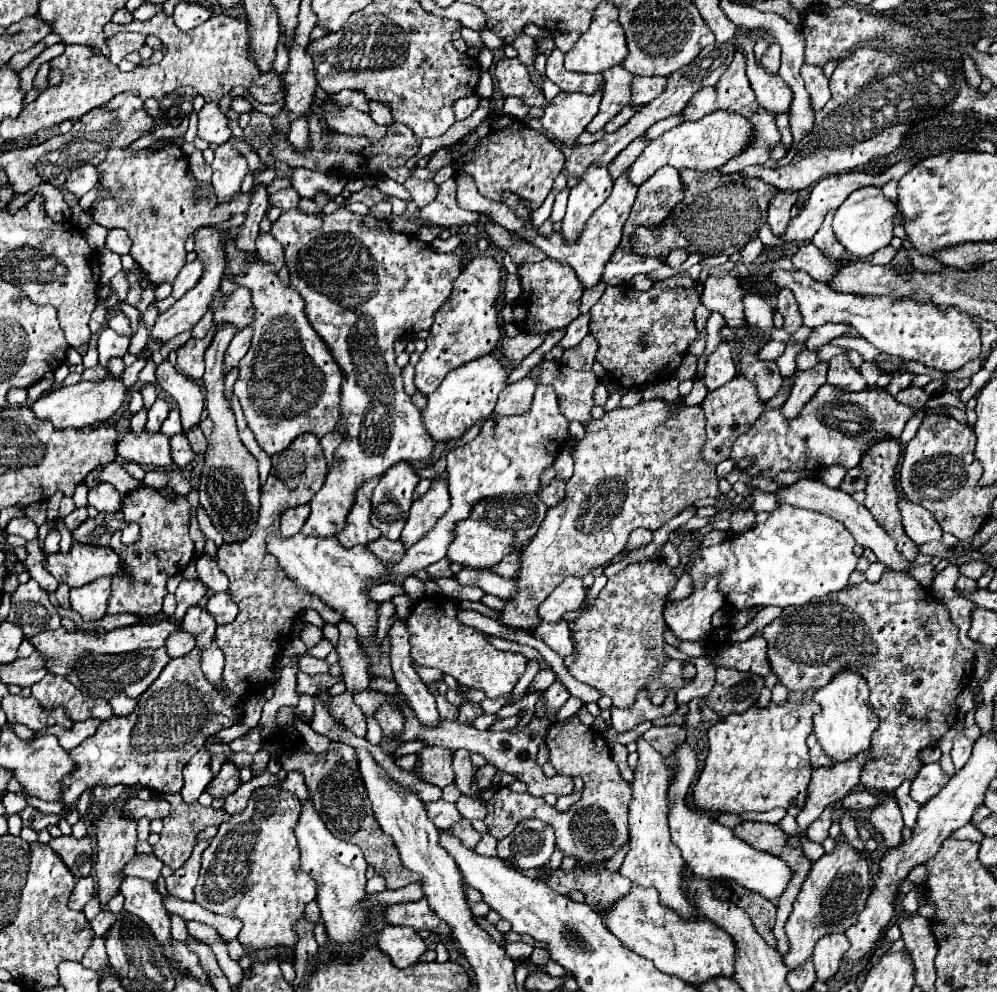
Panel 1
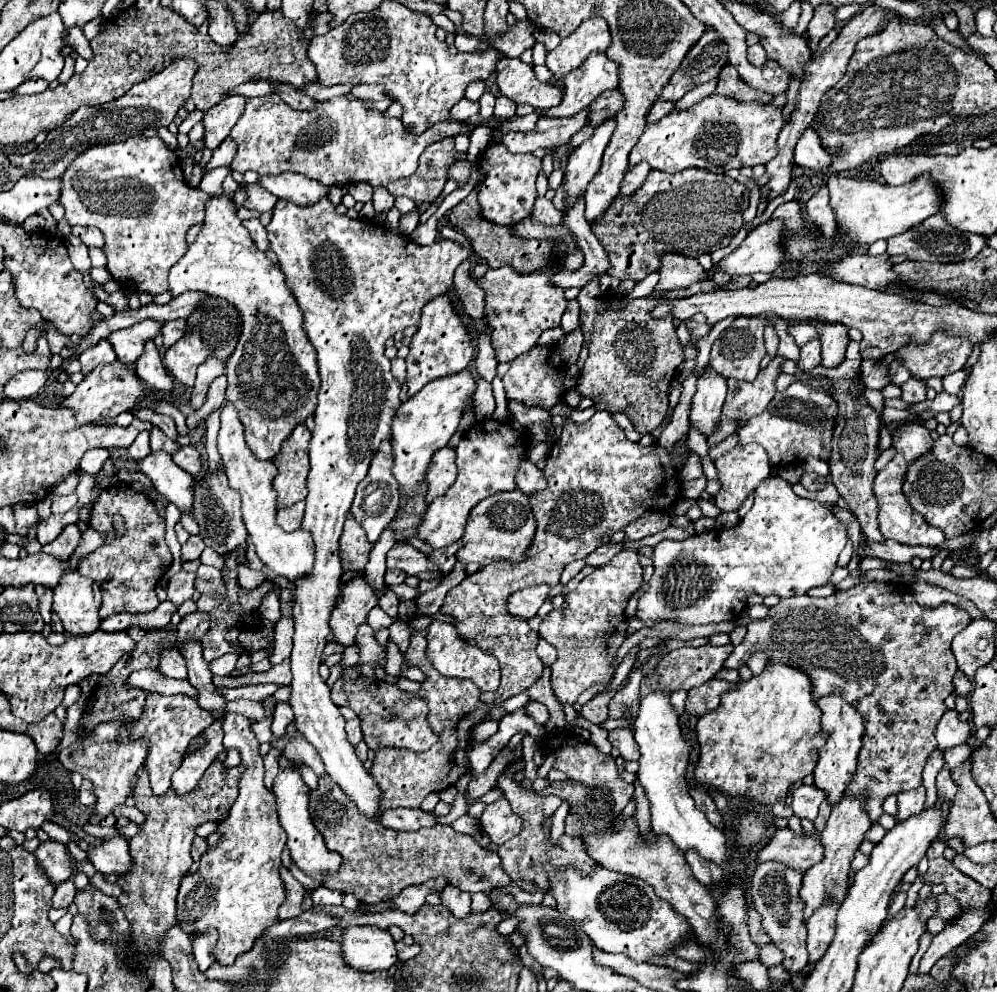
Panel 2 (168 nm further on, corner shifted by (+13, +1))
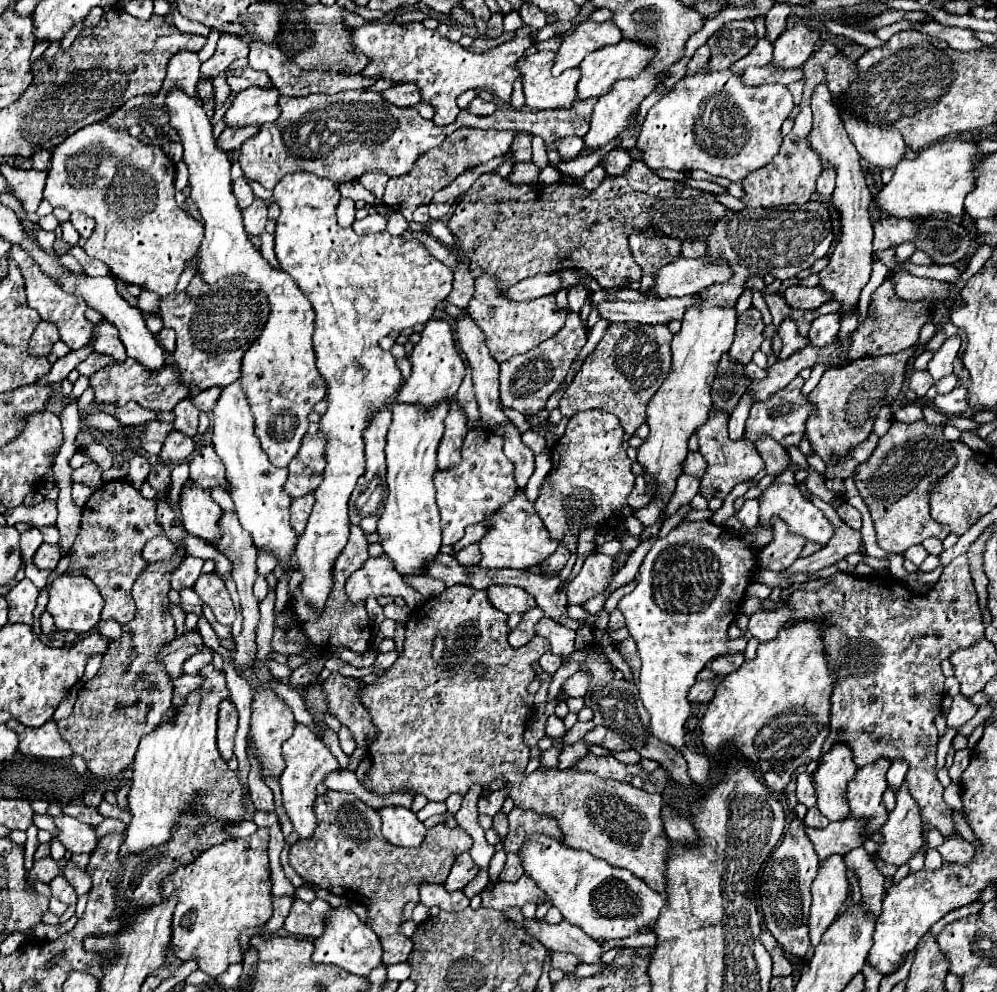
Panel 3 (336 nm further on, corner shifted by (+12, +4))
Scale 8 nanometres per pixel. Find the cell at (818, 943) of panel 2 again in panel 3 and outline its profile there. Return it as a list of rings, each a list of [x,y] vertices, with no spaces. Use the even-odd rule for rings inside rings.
[[[830,855],[820,861],[818,875],[812,883],[812,911],[810,911],[810,941],[818,945],[822,933],[840,915],[848,899],[846,865],[840,855]]]

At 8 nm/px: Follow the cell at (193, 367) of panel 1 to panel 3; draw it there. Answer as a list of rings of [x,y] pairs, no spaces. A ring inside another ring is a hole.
[[[194,275],[194,279],[184,291],[178,291],[174,295],[166,295],[160,299],[158,313],[162,315],[164,327],[166,329],[170,327],[176,331],[174,361],[182,375],[182,381],[190,387],[210,389],[210,387],[226,387],[240,377],[242,355],[260,337],[268,321],[270,307],[268,307],[268,297],[260,289],[260,285],[254,281],[248,281],[246,277],[228,277],[228,279],[216,281],[214,285],[208,285],[202,281],[200,275]]]

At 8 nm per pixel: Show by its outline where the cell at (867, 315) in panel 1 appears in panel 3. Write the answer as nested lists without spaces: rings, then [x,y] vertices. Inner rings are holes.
[[[954,335],[954,337],[948,337],[942,349],[934,353],[932,361],[928,363],[928,373],[932,375],[934,381],[940,381],[942,377],[952,375],[952,363],[958,355],[958,349],[960,349],[960,337]]]

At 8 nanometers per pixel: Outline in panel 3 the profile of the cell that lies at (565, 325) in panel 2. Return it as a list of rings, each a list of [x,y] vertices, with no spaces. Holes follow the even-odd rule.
[[[574,285],[574,287],[570,287],[566,293],[568,293],[570,309],[576,311],[576,313],[582,309],[582,305],[586,303],[586,299],[590,297],[590,291],[588,291],[586,287],[582,287],[582,285]]]

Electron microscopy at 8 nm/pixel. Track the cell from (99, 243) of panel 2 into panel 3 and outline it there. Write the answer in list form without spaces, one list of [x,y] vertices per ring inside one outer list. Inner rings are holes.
[[[80,211],[78,213],[72,213],[70,223],[78,231],[78,235],[84,237],[84,239],[88,239],[92,235],[92,231],[94,231],[94,219],[88,217],[88,215],[84,215],[84,213],[80,213]]]

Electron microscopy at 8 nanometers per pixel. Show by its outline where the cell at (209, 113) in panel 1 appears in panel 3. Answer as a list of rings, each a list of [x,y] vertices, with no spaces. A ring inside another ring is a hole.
[[[248,87],[236,95],[232,107],[224,115],[228,125],[250,125],[268,123],[280,117],[278,105],[280,93],[276,87]]]

